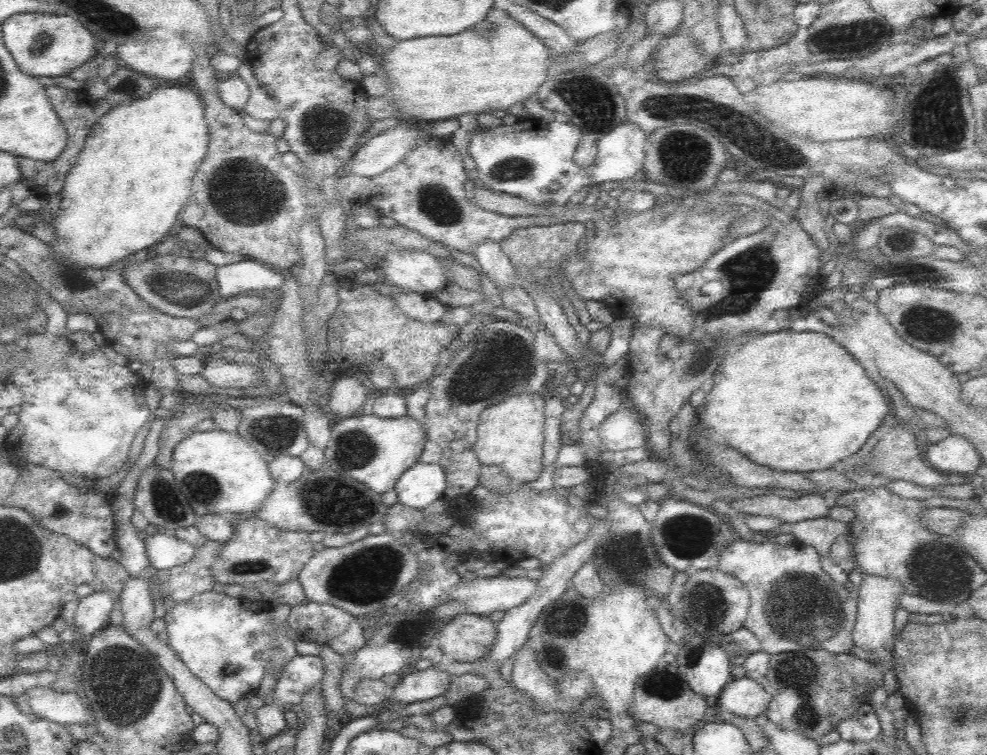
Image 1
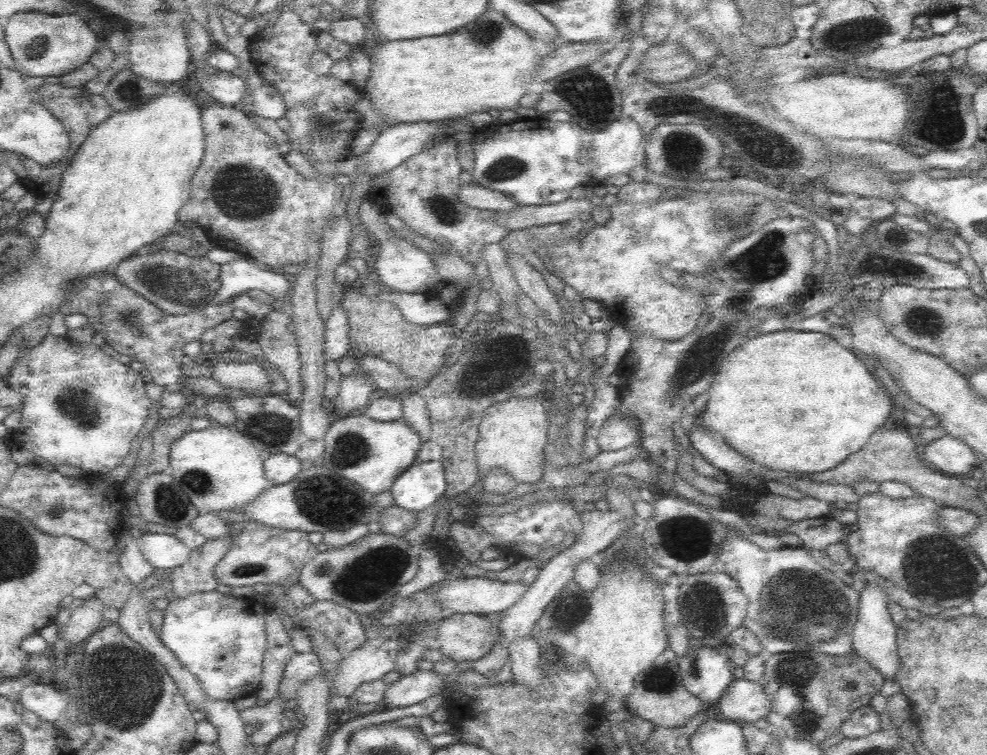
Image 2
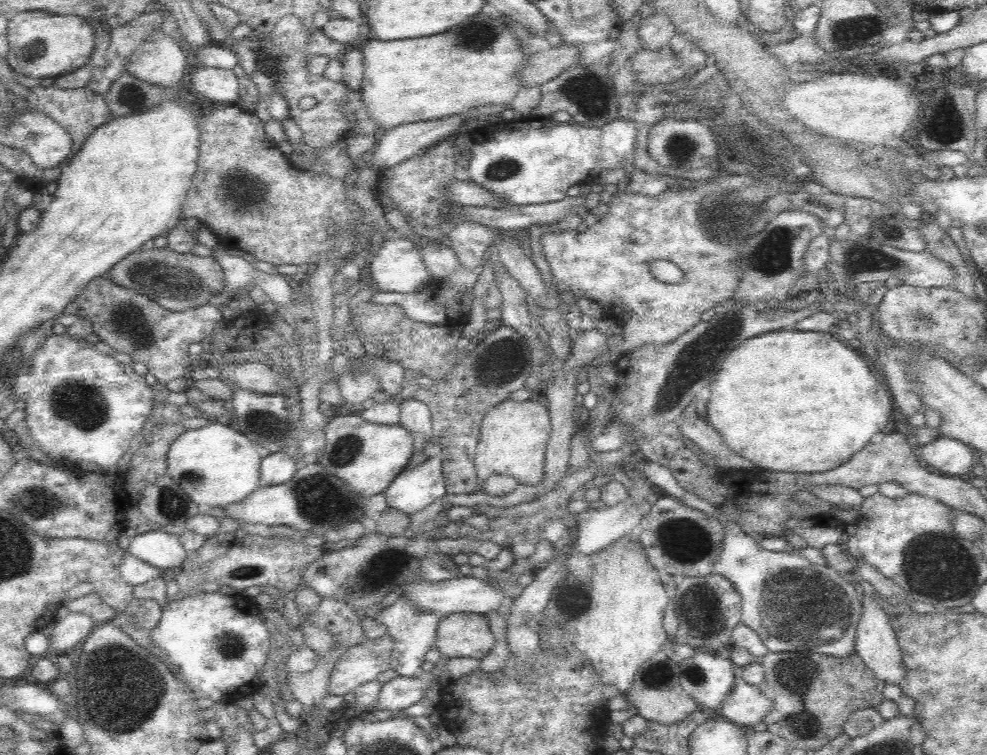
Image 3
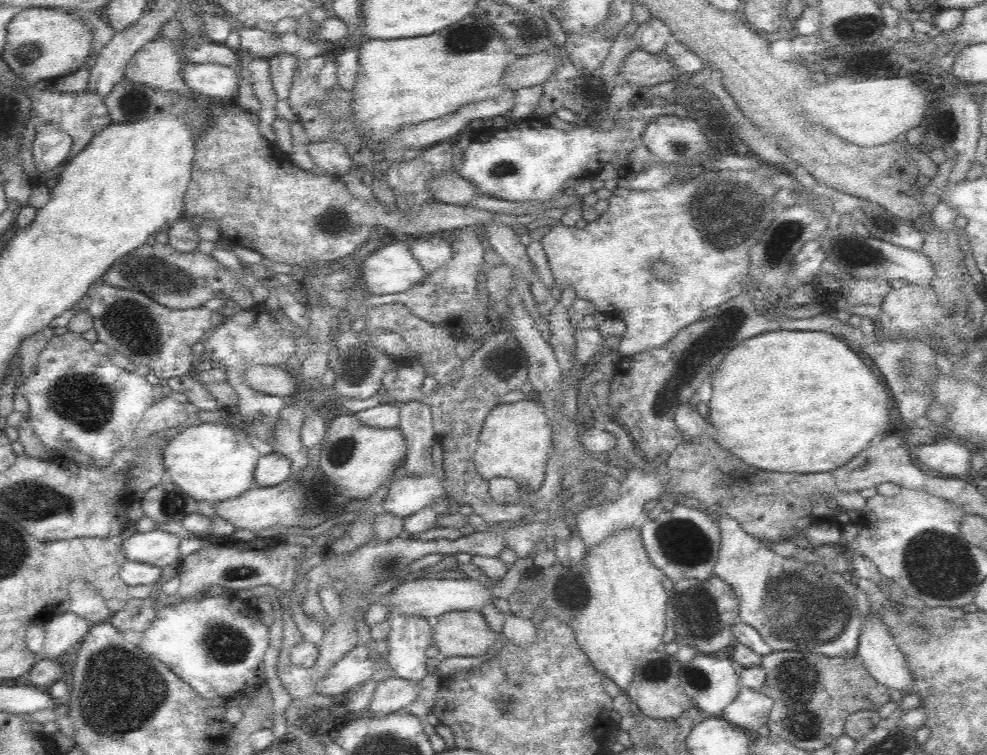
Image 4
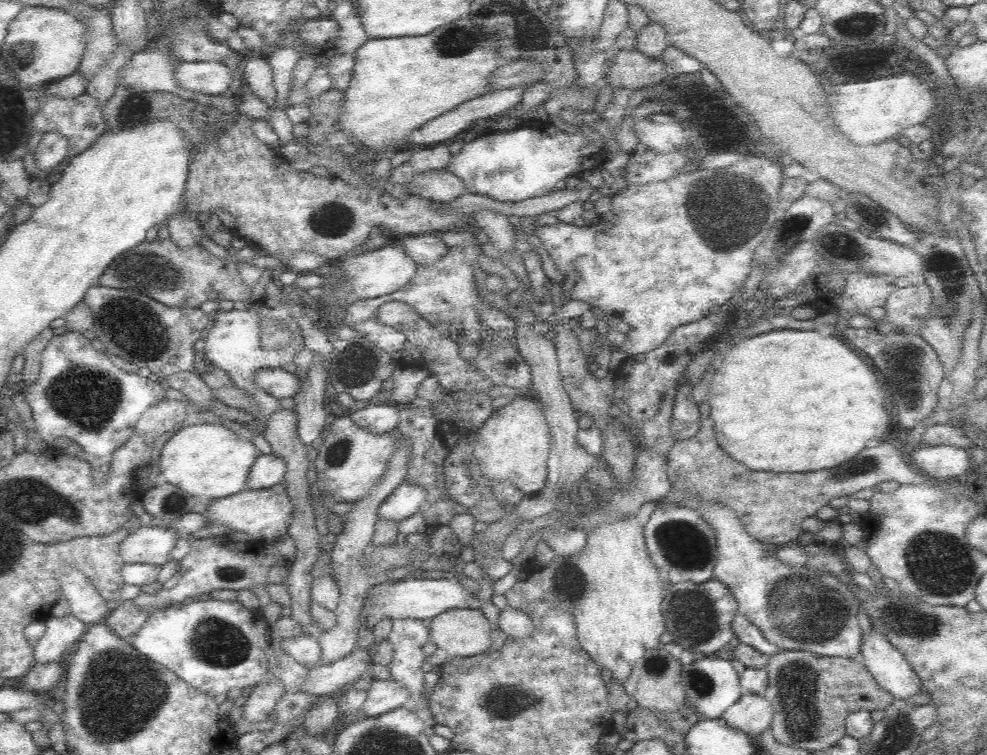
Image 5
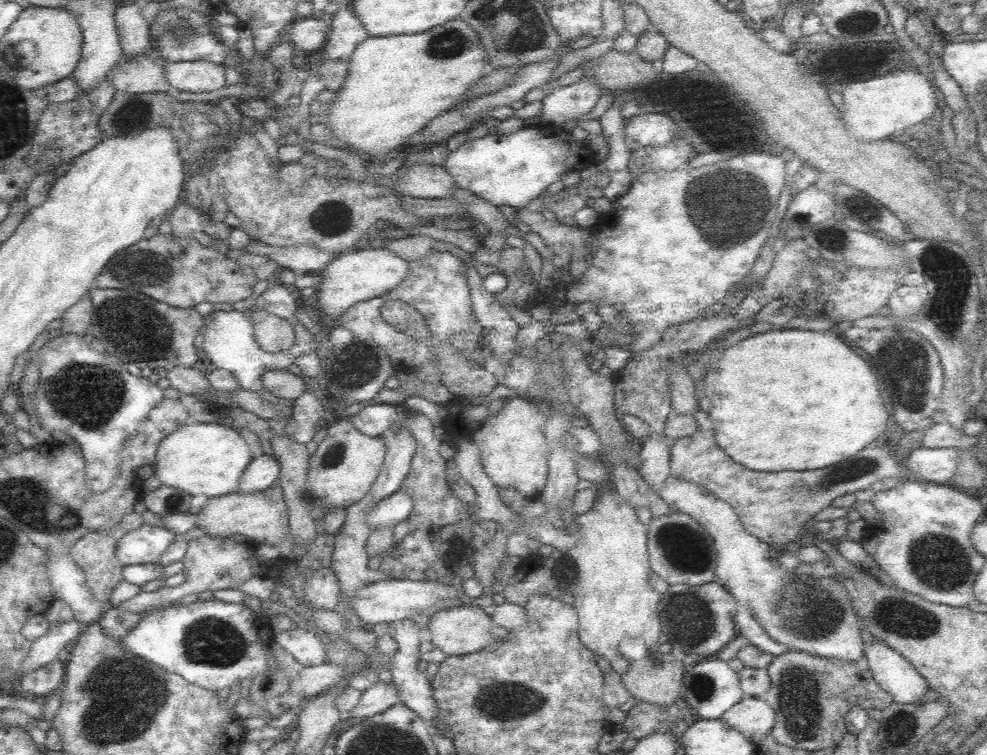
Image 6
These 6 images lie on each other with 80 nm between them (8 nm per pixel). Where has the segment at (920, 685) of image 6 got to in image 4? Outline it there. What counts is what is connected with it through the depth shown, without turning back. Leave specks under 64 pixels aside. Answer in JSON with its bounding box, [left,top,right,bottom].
[856,614,914,694]

